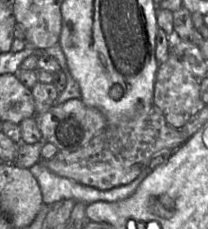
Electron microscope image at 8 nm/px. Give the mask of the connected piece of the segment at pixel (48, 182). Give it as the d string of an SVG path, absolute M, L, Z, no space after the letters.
M35 163L30 173L37 181L43 200L44 207L52 207L54 204L72 199L77 203L89 205L95 202L116 202L130 197L150 175L147 167L133 182L110 190L98 190L90 186L79 184L71 179L58 176L49 171L41 163Z

